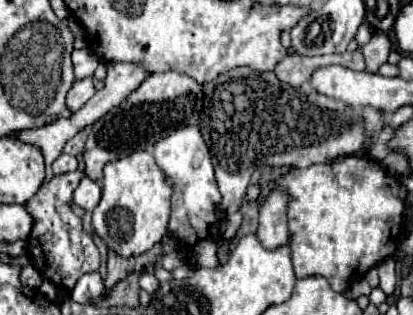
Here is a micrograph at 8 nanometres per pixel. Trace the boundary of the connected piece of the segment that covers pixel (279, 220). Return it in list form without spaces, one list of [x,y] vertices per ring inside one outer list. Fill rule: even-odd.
[[[272,190],[260,206],[258,240],[266,250],[276,250],[288,242],[288,198],[282,190]]]

